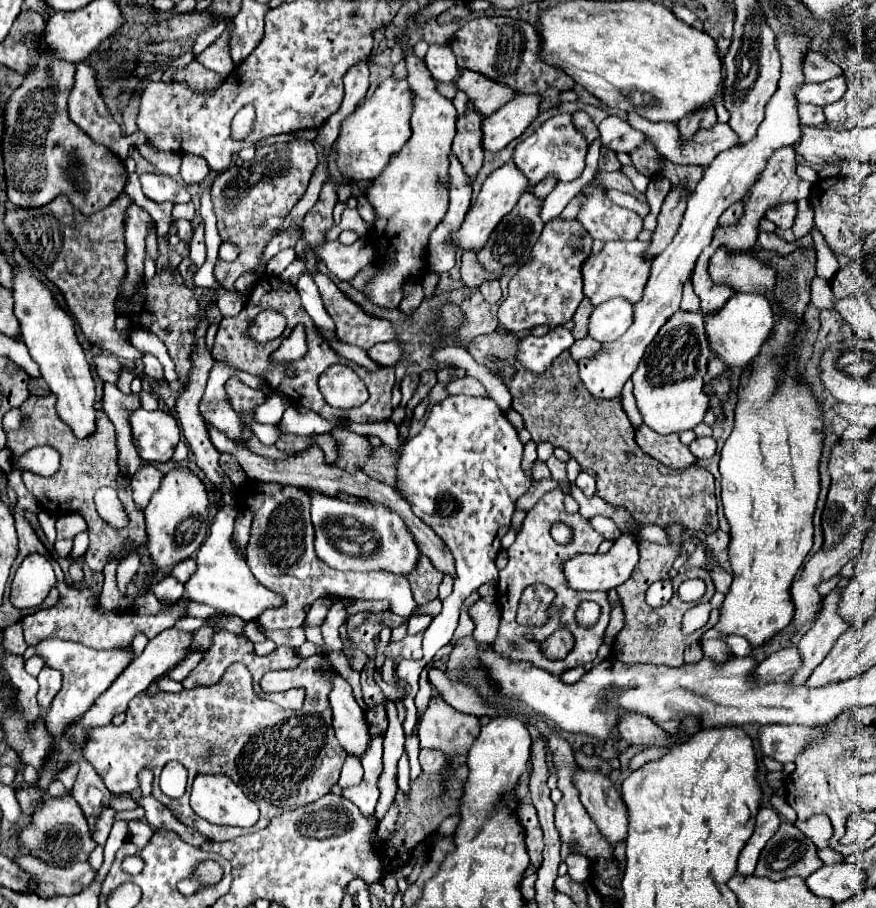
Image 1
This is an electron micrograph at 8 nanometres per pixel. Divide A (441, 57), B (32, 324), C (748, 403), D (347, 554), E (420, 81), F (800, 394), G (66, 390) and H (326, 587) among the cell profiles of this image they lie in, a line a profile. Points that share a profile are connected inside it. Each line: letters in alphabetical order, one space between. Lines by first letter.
A
B G
C F
D
E
H

